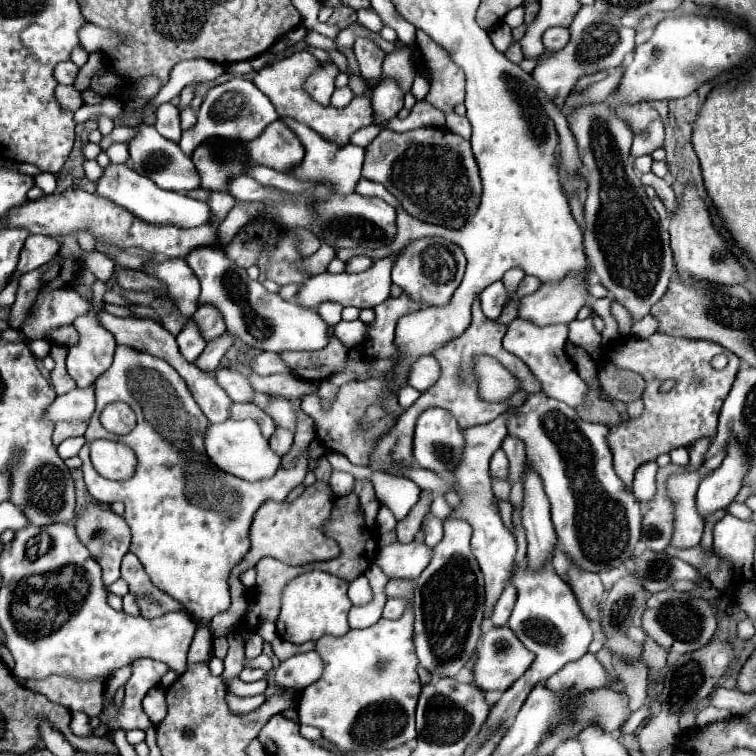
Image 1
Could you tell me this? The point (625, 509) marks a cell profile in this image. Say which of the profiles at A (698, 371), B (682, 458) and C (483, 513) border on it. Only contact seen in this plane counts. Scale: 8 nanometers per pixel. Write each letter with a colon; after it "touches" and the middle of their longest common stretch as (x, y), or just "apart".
A: touches (621, 479)
B: apart
C: touches (506, 423)

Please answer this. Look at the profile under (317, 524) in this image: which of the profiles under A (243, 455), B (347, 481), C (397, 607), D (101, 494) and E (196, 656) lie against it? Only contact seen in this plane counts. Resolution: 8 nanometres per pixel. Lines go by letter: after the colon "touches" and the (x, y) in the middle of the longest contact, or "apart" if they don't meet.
A: apart
B: touches (331, 489)
C: apart
D: touches (243, 557)
E: touches (210, 631)

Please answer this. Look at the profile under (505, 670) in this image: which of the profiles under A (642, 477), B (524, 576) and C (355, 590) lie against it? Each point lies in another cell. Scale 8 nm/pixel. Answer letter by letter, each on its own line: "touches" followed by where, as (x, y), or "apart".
A: apart
B: touches (526, 649)
C: apart

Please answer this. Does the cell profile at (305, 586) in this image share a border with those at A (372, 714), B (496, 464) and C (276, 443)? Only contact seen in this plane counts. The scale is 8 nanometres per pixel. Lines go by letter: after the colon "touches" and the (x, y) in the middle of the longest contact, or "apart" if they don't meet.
A: touches (332, 635)
B: apart
C: apart

